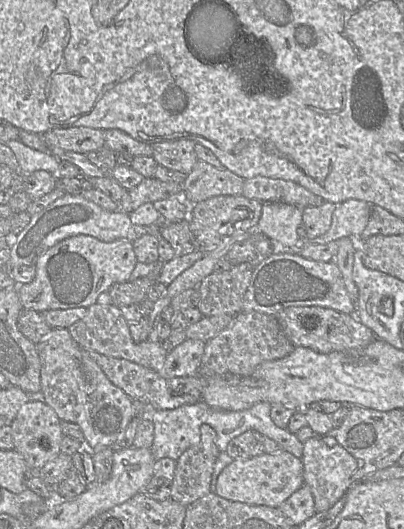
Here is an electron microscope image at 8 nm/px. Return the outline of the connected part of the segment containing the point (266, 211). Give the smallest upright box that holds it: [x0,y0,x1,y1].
[256,202,303,249]

